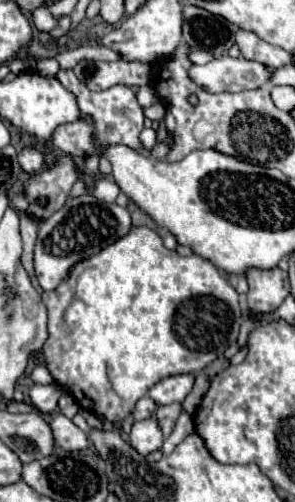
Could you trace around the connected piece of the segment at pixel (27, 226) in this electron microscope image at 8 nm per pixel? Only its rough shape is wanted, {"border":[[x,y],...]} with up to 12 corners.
{"border":[[21,218],[23,256],[21,262],[31,276],[39,294],[39,286],[33,274],[33,246],[37,240],[39,222],[35,218]]}

